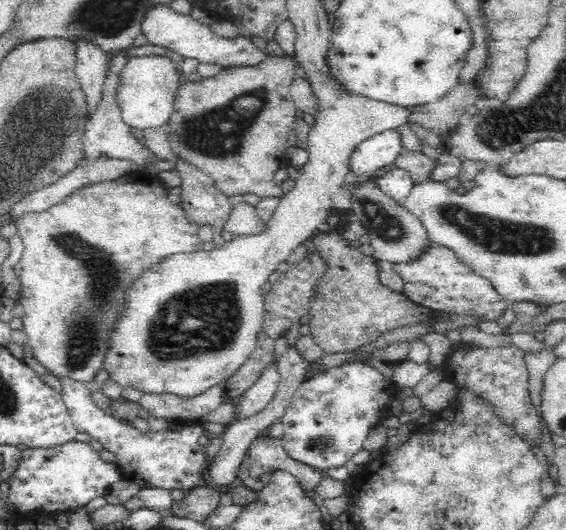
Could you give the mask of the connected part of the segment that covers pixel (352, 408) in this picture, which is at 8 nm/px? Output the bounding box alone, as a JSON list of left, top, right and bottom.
[280,362,396,473]

